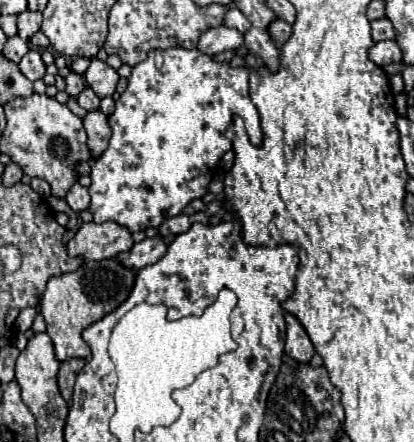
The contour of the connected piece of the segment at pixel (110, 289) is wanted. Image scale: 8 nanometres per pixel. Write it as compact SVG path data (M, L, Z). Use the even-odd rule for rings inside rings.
M117 259L103 261L85 261L75 273L63 273L59 277L51 277L47 281L47 289L41 299L41 315L47 323L47 335L55 345L55 355L59 361L71 357L87 359L91 355L89 345L83 341L81 333L117 309L131 293L135 285L135 271L121 265Z

